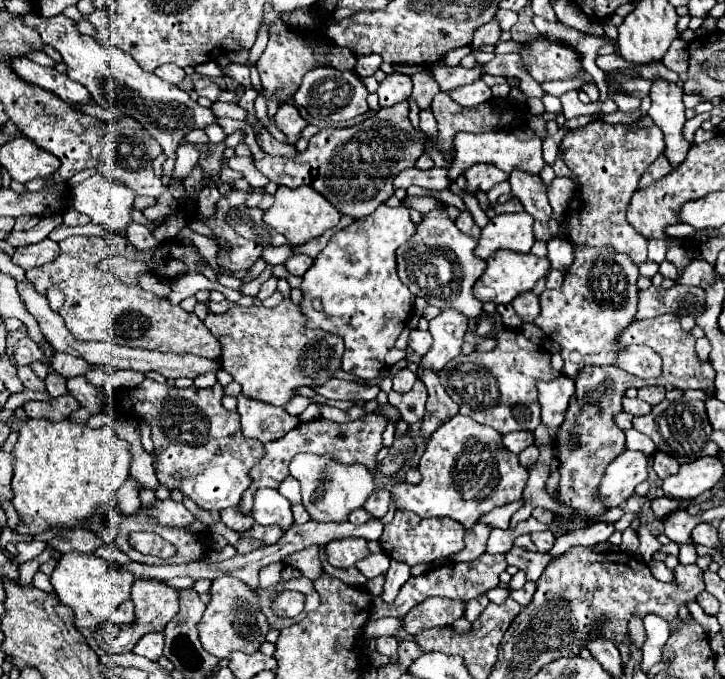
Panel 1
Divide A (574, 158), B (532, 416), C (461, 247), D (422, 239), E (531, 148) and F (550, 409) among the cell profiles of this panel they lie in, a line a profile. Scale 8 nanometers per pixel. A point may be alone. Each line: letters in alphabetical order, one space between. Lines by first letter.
A
B
C D
E
F

